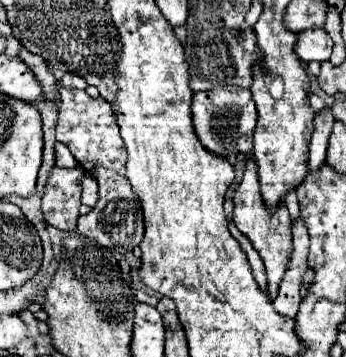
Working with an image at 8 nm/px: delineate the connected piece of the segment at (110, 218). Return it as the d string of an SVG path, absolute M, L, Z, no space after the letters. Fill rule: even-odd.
M61 88L59 120L55 132L57 140L63 142L75 160L99 182L99 202L87 216L79 216L77 230L113 252L131 252L143 238L143 216L141 206L137 204L137 196L133 196L125 176L125 146L119 136L119 126L111 106L103 98L89 98L83 90L73 92Z

